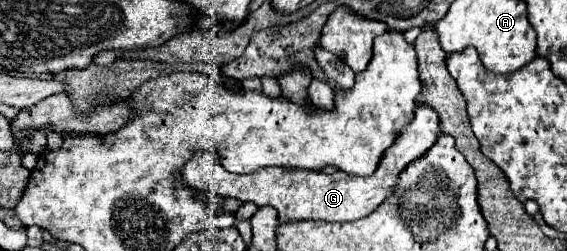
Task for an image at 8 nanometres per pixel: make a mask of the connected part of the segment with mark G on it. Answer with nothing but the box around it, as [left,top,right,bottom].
[184,106,440,222]

